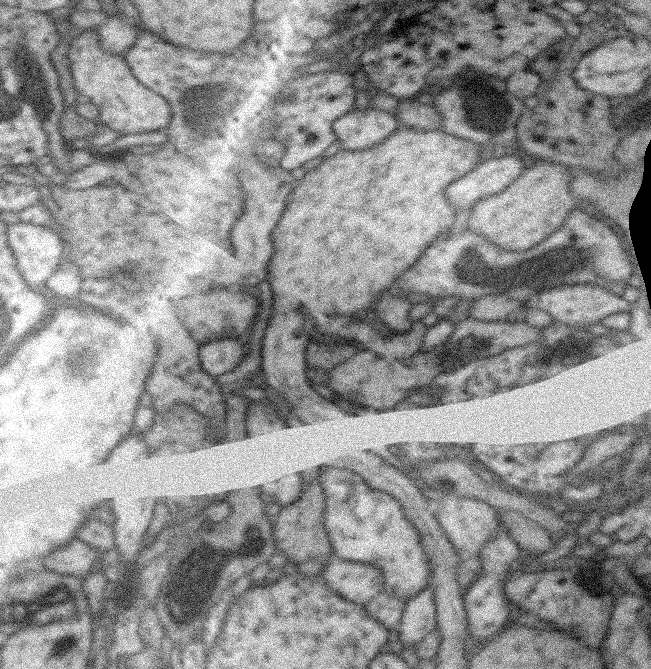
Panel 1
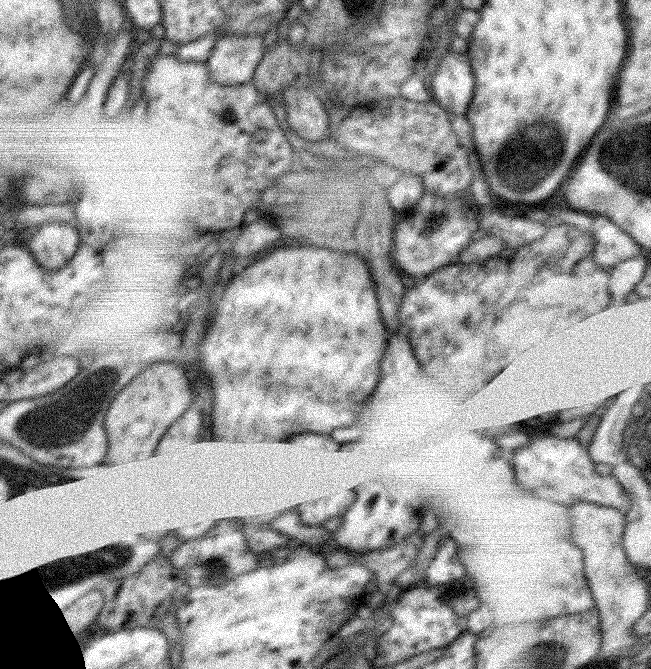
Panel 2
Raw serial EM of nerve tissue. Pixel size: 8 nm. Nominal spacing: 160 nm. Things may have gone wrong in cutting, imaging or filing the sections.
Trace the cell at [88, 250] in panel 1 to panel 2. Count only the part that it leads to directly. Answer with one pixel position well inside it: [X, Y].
[552, 290]

